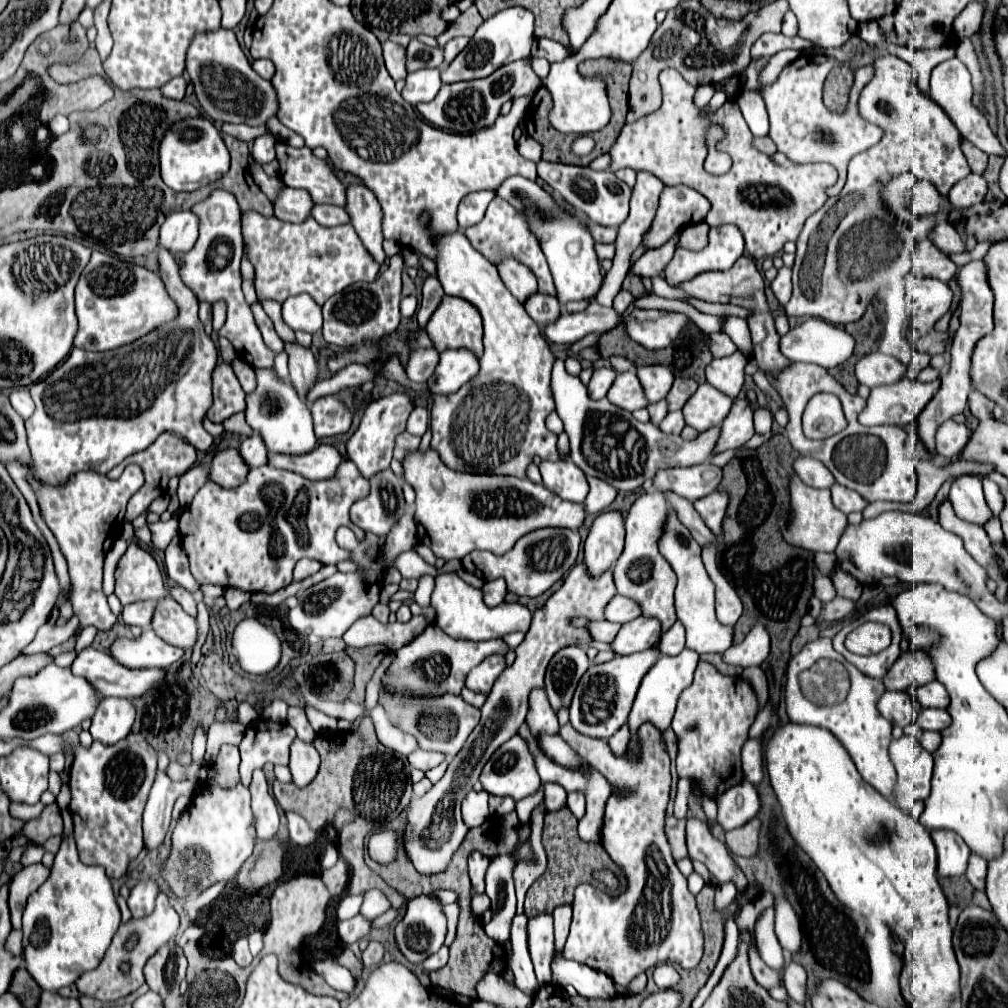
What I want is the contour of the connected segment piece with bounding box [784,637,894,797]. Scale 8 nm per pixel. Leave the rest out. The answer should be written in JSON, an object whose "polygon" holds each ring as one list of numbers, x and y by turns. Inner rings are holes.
{"polygon":[[818,637,812,643,806,643,802,647,802,651,798,651,786,669,786,687,784,687,784,703,786,703,786,713,788,719,794,723,810,723,810,725,818,725,824,729,830,729,846,747,846,751,850,753,858,773,862,775,864,781,868,781,878,793,882,793,884,797,890,797,890,789,894,789,894,767,890,765,890,757,888,757,888,745,892,741,892,725,878,713,876,709,876,701,878,697,884,693,884,685,880,679,872,679,864,673,860,673,854,665,850,665,840,653,834,651,832,647,832,639,828,637],[828,657,828,659,838,659,850,673,850,681,852,681,852,689,848,693,848,697,832,707,818,707,812,701,808,701,800,687,798,687,798,673,808,669,810,665,814,665,818,659]]}

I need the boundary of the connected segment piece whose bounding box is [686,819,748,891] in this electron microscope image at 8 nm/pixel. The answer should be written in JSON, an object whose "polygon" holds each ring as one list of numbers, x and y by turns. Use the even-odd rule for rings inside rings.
{"polygon":[[700,819,686,821,686,843,688,843,688,855,692,859,702,861,720,883,734,881,738,891,746,889,748,879,744,877,742,869,734,863,732,855,724,847,724,843,720,843,718,839,712,837,712,833,708,831,708,825,704,821,700,821]]}

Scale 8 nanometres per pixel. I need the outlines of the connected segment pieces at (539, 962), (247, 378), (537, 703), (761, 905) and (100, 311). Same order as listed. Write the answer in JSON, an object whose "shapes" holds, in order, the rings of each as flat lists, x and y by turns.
{"shapes":[[[540,913,528,919,528,951,540,985,550,983,550,957,554,957,552,915]],[[240,357,232,359,230,365,232,365,232,369,234,369,234,373,236,373,238,381,240,381,240,385,244,387,244,391,246,391,246,393,254,391,254,387,256,387,256,381,254,381,254,369,252,369,246,361,242,361]],[[534,689,534,693,530,693,530,713,526,717,526,723,532,729,534,737,540,737,544,733,558,733,558,719,554,709,546,701,544,689]],[[762,889,762,897,758,897,758,901,752,901,750,905,744,905,742,911,736,915,736,925,740,929,740,933,748,933,750,931,753,936,756,920,759,915,768,907,774,904,774,895,766,889]],[[94,251,76,285,78,333,74,337,74,347,86,351,116,349,156,329,162,321,172,321,174,313,178,313,178,309,168,297,158,273]]]}

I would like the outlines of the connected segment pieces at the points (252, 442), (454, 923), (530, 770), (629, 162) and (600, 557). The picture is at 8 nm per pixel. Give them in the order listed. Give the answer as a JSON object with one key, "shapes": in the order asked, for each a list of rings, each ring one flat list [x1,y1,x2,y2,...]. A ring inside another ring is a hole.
{"shapes":[[[254,433,250,437,246,437,240,447,238,447,238,453,242,457,242,461,252,469,252,467,260,467,260,465,266,465,266,445,262,445,260,437]],[[458,903,444,905,444,909,446,909,446,917,448,917,448,935,446,935,446,945,452,945,452,941,456,939,456,927,458,927,460,905,458,905]],[[514,735,510,741,506,741,504,745,500,745,494,751,494,755,484,765,478,781,482,783,482,787,484,787,484,791,488,795,510,795,516,801,520,801,520,797,534,795,540,789,540,777,536,773,534,759,532,759,532,755,528,751,528,745,518,735]],[[664,69,660,73,660,85,664,91,662,107,622,127,622,133,610,151,610,169,618,171,630,167,636,173,652,173,664,185,690,185,710,201,706,223,738,225,746,241,746,251,754,259,770,257,782,251,786,241,796,241,806,217,824,205,824,189,836,183,836,169,830,163,798,165,782,153,772,157,760,153,752,147,752,133,736,103,728,101,710,117,700,117,700,111,692,101,696,89,686,85,682,75,674,69],[710,123,720,123,726,129,726,137,722,143,718,143,718,151,724,151,732,157,732,167,724,175,710,175,706,169,702,169,706,159,706,145,702,143,702,135]],[[618,511,600,513,594,519,590,535,584,543,584,565,590,577,610,571,624,551,622,515]]]}

